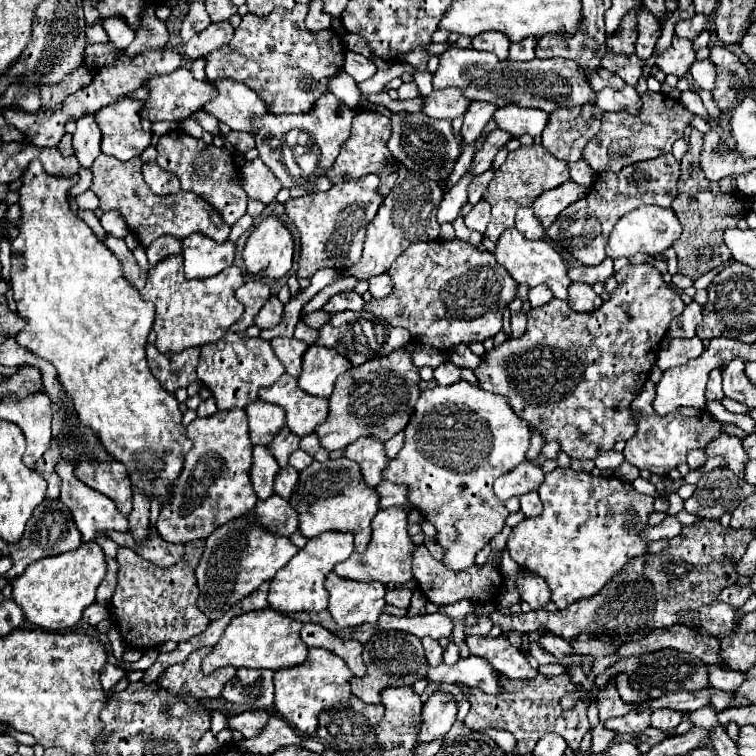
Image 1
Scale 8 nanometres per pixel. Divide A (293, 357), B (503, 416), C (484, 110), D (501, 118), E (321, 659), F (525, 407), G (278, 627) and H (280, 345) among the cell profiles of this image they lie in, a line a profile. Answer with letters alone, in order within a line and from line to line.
A H
B
C
D
E
F
G

